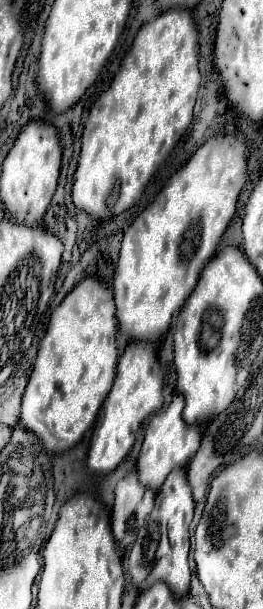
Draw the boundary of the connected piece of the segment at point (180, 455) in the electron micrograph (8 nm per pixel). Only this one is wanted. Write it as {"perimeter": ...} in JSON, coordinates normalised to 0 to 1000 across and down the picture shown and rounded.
{"perimeter":[[[665,649],[665,655],[650,658],[650,665],[627,675],[605,675],[582,681],[582,688],[567,691],[559,704],[551,704],[551,724],[521,754],[521,773],[529,773],[529,790],[544,800],[605,806],[605,800],[620,796],[620,790],[635,787],[635,780],[650,777],[650,770],[665,767],[711,767],[719,757],[741,750],[757,727],[764,727],[764,698],[703,698],[688,688],[688,675],[696,675],[703,655],[696,649]]]}

